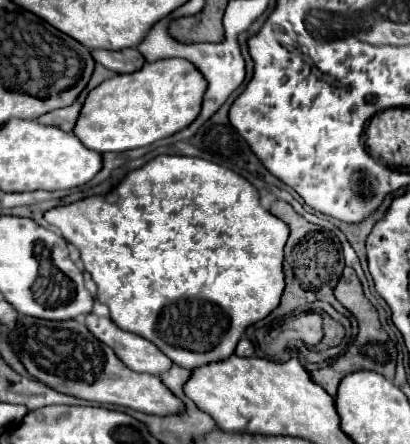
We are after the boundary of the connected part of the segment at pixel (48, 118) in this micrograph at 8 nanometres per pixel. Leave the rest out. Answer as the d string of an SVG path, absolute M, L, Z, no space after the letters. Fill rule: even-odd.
M73 102L69 108L59 108L59 110L53 110L53 112L45 114L45 116L39 116L37 122L61 128L63 132L73 132L73 126L75 126L75 120L79 116L79 110L81 110L81 104Z

